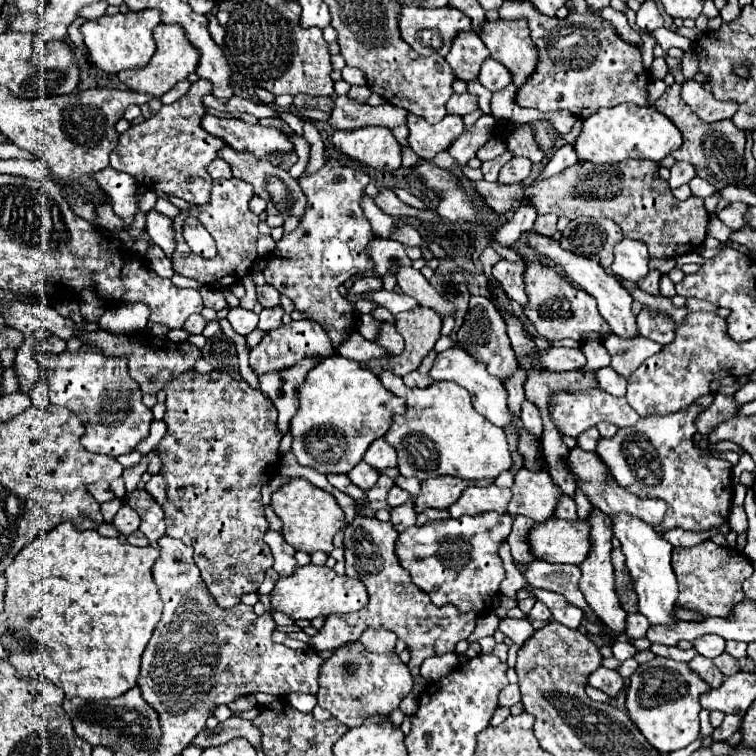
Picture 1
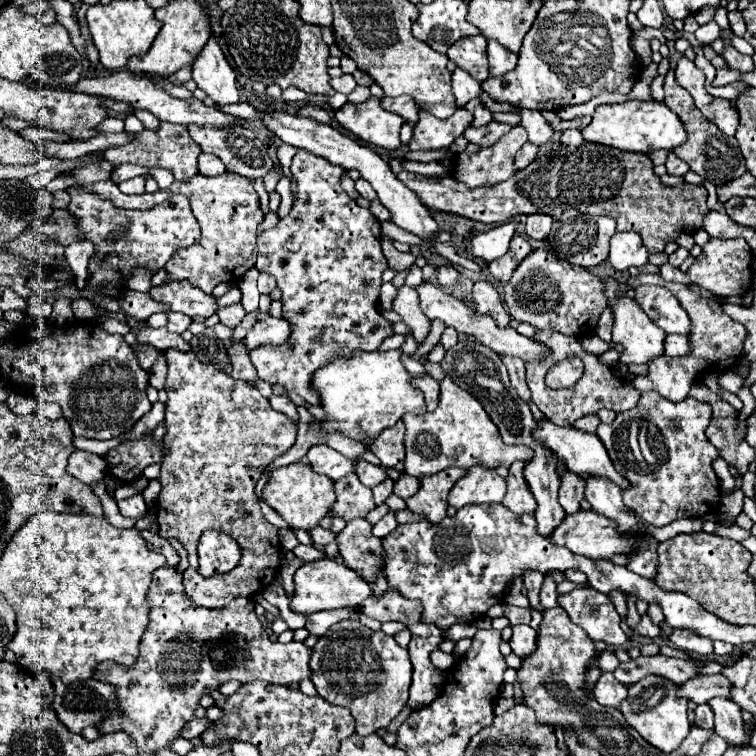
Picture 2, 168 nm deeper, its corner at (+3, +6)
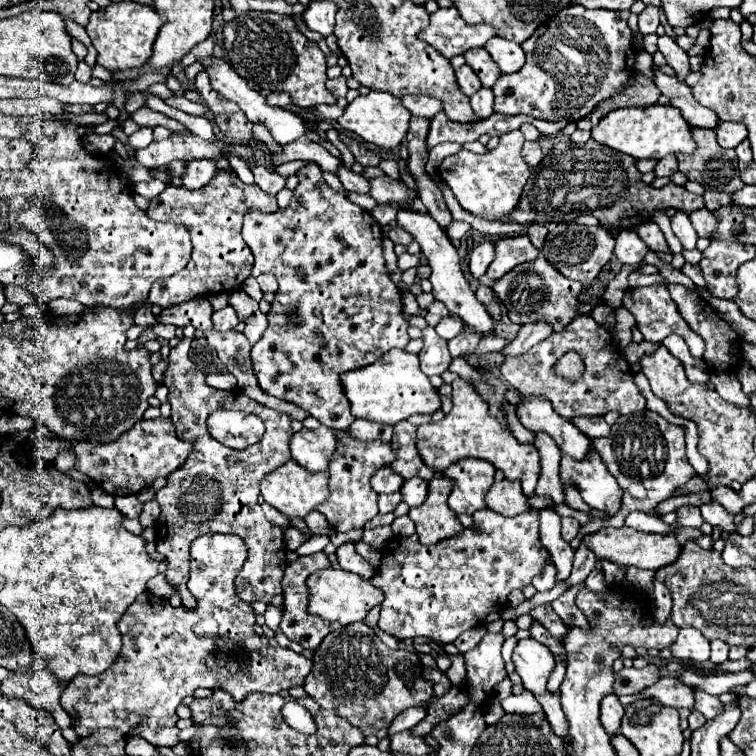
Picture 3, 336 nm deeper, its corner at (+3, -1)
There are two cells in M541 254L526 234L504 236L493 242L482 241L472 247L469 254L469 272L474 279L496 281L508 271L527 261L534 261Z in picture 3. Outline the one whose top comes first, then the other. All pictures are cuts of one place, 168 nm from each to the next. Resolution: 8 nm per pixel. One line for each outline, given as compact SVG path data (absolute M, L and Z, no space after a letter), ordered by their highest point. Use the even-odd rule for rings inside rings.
M526 234L504 236L496 240L494 252L493 261L485 273L488 282L500 279L514 267L527 261L534 261L541 254L541 250L536 249Z
M491 240L482 241L478 246L472 247L468 268L474 279L485 279L486 270L493 261L494 253L494 242Z

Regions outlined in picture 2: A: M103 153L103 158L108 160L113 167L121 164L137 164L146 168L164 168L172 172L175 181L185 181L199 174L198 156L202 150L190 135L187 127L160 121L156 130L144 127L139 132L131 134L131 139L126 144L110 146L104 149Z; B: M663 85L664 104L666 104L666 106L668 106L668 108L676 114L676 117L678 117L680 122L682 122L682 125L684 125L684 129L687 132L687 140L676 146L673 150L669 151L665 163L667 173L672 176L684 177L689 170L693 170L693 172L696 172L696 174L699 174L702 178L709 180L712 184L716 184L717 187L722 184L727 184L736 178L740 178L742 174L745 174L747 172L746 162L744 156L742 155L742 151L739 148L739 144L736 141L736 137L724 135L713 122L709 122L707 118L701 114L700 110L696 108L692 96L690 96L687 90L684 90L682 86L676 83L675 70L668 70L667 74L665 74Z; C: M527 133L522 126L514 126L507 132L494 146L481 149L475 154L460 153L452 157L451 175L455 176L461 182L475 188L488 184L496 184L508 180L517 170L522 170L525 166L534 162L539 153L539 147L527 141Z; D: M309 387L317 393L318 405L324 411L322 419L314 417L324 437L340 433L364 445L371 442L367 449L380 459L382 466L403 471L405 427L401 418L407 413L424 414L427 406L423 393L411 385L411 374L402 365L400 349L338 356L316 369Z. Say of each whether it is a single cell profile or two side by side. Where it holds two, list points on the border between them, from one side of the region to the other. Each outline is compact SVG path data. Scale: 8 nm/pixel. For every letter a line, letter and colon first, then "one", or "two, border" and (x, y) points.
A: one
B: two, border (671, 152), (680, 157), (690, 169)
C: two, border (526, 140), (513, 157), (512, 162), (516, 171)
D: two, border (400, 421), (398, 420), (389, 425), (370, 441)

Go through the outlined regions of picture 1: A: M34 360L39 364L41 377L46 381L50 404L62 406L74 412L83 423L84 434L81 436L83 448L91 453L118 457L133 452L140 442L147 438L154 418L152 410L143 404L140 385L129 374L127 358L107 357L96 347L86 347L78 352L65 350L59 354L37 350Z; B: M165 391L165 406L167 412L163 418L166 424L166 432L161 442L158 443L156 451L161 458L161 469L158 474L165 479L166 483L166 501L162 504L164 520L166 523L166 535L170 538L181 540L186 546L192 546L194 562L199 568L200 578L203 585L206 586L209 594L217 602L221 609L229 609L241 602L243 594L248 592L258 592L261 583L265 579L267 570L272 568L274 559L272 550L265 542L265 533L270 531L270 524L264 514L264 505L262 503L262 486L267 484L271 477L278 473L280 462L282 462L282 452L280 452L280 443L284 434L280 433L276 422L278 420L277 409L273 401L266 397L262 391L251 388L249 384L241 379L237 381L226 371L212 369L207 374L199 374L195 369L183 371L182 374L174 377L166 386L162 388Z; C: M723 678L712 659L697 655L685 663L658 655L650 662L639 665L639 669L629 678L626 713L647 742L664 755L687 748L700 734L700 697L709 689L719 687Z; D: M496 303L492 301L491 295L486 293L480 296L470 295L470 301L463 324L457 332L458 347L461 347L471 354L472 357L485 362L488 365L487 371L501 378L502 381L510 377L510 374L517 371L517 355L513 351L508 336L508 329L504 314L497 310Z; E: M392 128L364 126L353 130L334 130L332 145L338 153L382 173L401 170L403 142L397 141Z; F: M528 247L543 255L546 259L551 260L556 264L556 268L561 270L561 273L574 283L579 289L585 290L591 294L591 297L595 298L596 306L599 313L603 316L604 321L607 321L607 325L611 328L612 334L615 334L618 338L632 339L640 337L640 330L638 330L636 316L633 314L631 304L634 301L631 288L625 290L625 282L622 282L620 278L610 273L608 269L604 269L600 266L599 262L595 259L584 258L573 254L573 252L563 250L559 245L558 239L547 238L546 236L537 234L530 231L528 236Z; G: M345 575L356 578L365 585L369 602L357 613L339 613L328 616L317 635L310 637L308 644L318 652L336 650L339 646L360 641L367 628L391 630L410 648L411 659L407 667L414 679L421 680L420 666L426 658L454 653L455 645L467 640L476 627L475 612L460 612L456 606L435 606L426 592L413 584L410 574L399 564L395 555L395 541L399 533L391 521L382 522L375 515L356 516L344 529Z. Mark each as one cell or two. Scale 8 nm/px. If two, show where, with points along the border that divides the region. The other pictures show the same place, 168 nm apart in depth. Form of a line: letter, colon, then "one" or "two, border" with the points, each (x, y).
A: one
B: one
C: two, border (688, 663), (687, 665), (710, 688)
D: one
E: one
F: one
G: one

